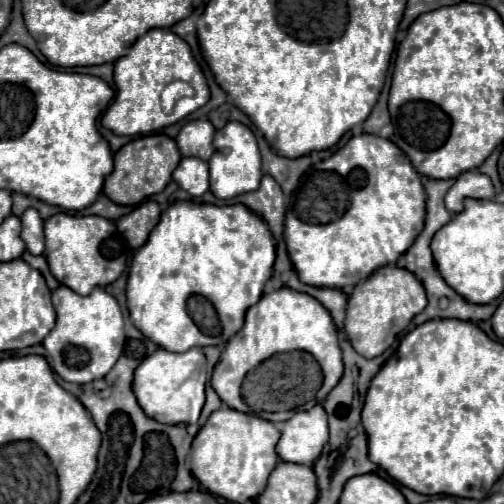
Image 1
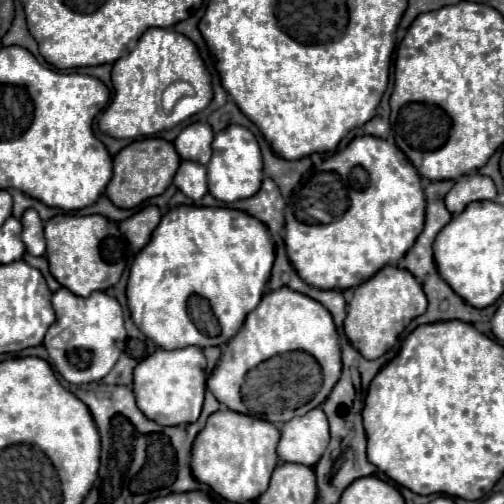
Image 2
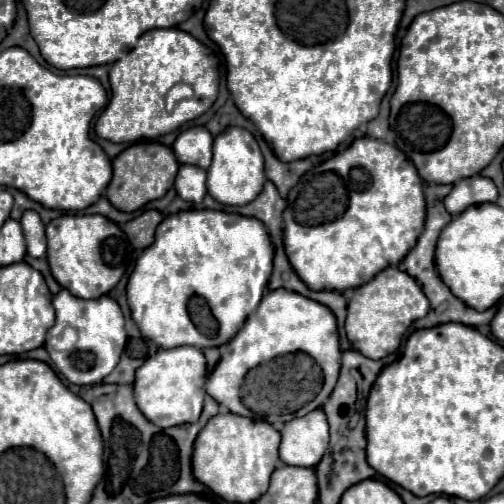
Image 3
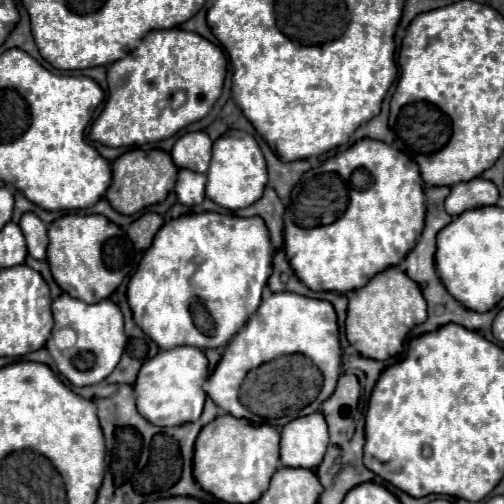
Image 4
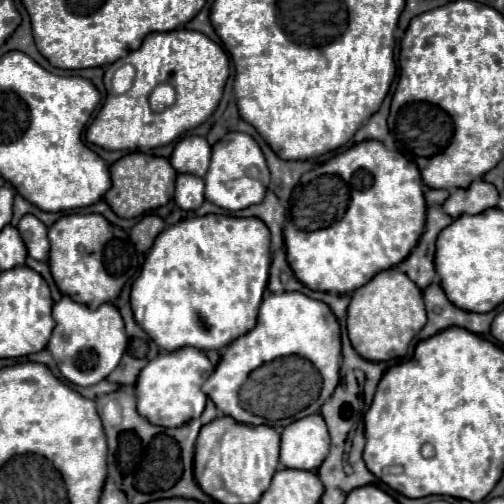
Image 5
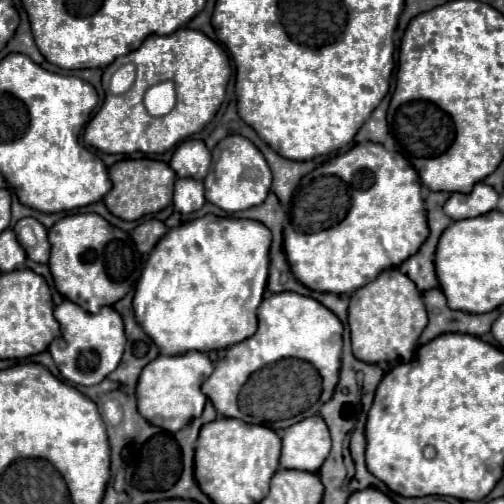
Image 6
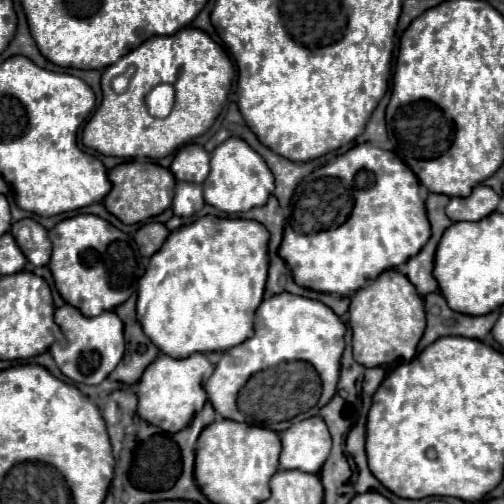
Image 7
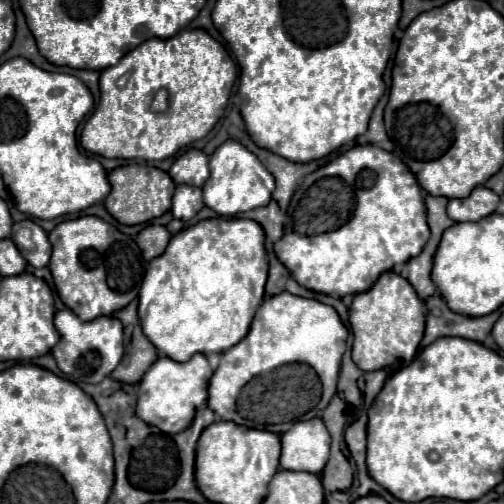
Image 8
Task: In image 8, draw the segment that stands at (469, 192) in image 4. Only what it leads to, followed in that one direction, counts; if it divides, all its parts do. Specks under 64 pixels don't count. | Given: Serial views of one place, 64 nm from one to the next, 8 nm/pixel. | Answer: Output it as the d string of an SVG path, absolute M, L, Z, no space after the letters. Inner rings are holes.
M476 186L468 198L450 200L448 202L448 216L454 222L476 222L484 216L490 216L498 206L498 196L484 188Z

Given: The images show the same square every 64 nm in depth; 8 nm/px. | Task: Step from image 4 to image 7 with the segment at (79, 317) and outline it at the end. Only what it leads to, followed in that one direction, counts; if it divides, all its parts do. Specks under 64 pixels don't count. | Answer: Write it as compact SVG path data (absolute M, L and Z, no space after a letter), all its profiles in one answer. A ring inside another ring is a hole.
M70 304L58 308L54 320L66 338L66 344L52 344L50 348L50 354L62 374L80 384L100 384L116 368L124 354L122 320L114 312L102 312L96 318L86 318Z

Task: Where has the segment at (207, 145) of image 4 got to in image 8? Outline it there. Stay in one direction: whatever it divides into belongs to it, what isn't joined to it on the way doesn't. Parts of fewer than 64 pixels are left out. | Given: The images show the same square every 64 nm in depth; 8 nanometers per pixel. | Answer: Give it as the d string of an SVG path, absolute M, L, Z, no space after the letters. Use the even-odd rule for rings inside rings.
M188 150L182 156L176 158L176 162L172 164L170 172L172 180L176 184L192 184L192 186L202 186L208 176L208 156L200 150Z

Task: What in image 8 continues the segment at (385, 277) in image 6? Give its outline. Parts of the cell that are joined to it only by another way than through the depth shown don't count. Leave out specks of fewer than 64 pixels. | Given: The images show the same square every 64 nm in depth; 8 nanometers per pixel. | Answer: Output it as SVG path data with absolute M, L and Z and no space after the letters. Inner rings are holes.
M384 272L372 290L356 294L350 306L350 328L354 334L352 360L354 364L368 372L388 368L392 364L410 364L416 356L418 344L424 334L426 308L418 298L416 290L396 272Z

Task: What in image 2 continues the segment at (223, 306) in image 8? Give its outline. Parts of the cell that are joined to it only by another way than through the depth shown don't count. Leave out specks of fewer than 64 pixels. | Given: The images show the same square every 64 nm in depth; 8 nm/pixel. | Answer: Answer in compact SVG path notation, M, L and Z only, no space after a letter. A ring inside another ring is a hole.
M206 206L172 208L170 212L164 214L164 218L160 220L158 228L152 234L152 240L140 250L140 254L136 256L130 268L126 296L134 324L140 328L144 336L148 336L164 350L176 350L186 346L206 348L228 342L244 324L246 314L252 312L262 298L274 262L272 248L274 244L268 236L268 228L254 216L248 216L246 212L230 208L206 208ZM194 298L202 298L204 302L208 302L208 318L212 318L216 326L202 324L204 314L190 312L190 302Z

